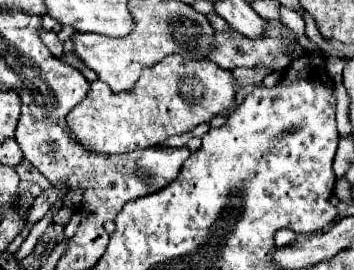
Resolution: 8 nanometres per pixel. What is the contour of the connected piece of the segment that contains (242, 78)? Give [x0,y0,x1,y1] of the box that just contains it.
[232,69,264,89]

